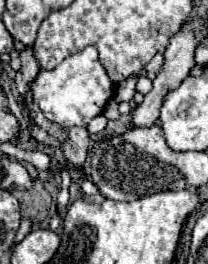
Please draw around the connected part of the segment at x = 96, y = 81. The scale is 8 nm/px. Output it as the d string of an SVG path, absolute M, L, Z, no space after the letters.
M87 46L83 52L77 52L69 58L65 58L55 70L41 70L37 80L31 84L33 96L37 106L43 110L43 114L57 122L63 128L71 126L87 126L91 118L99 116L105 108L105 104L113 98L113 82L105 74L99 58L97 48Z

